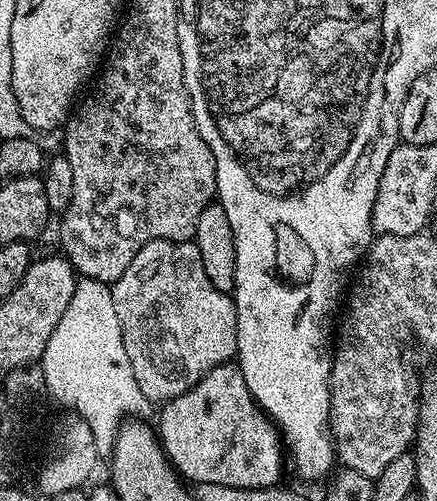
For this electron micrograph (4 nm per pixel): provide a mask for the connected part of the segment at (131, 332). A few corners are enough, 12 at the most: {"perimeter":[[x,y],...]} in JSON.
{"perimeter":[[194,241],[145,244],[111,286],[148,403],[236,357],[234,297]]}

